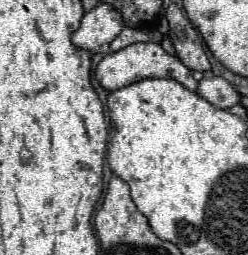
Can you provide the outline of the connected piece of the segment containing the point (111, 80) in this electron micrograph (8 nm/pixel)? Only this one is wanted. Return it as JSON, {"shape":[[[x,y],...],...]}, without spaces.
{"shape":[[[140,42],[140,44],[130,44],[118,52],[112,52],[112,54],[106,54],[100,64],[96,66],[96,72],[94,72],[96,80],[100,82],[100,86],[108,92],[112,90],[118,90],[122,86],[128,86],[128,84],[134,84],[134,82],[140,82],[144,78],[172,78],[176,82],[180,82],[182,86],[186,86],[188,90],[196,90],[196,82],[190,74],[190,70],[176,58],[176,56],[170,56],[164,52],[164,48],[158,44],[158,42]]]}

